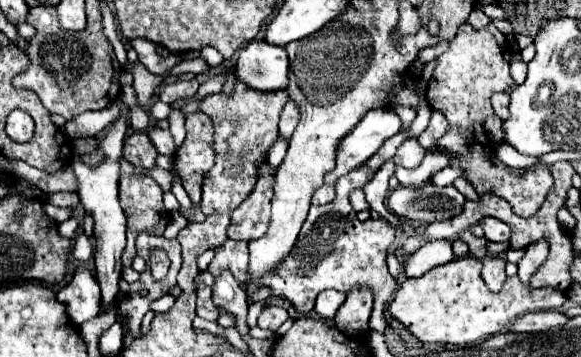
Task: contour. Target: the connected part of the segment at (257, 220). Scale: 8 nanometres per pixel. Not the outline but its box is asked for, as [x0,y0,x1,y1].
[229,163,273,241]

